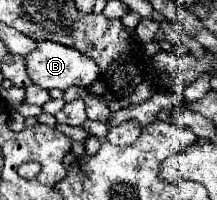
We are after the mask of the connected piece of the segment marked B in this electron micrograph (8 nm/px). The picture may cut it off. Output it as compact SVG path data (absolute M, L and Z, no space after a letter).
M40 40L36 50L26 54L24 58L26 58L28 76L32 78L32 82L38 84L40 88L46 88L46 90L50 90L50 88L66 90L68 86L90 86L100 74L98 66L92 58L82 54L80 50L74 50L74 48L68 48L62 44L54 44L50 40Z

